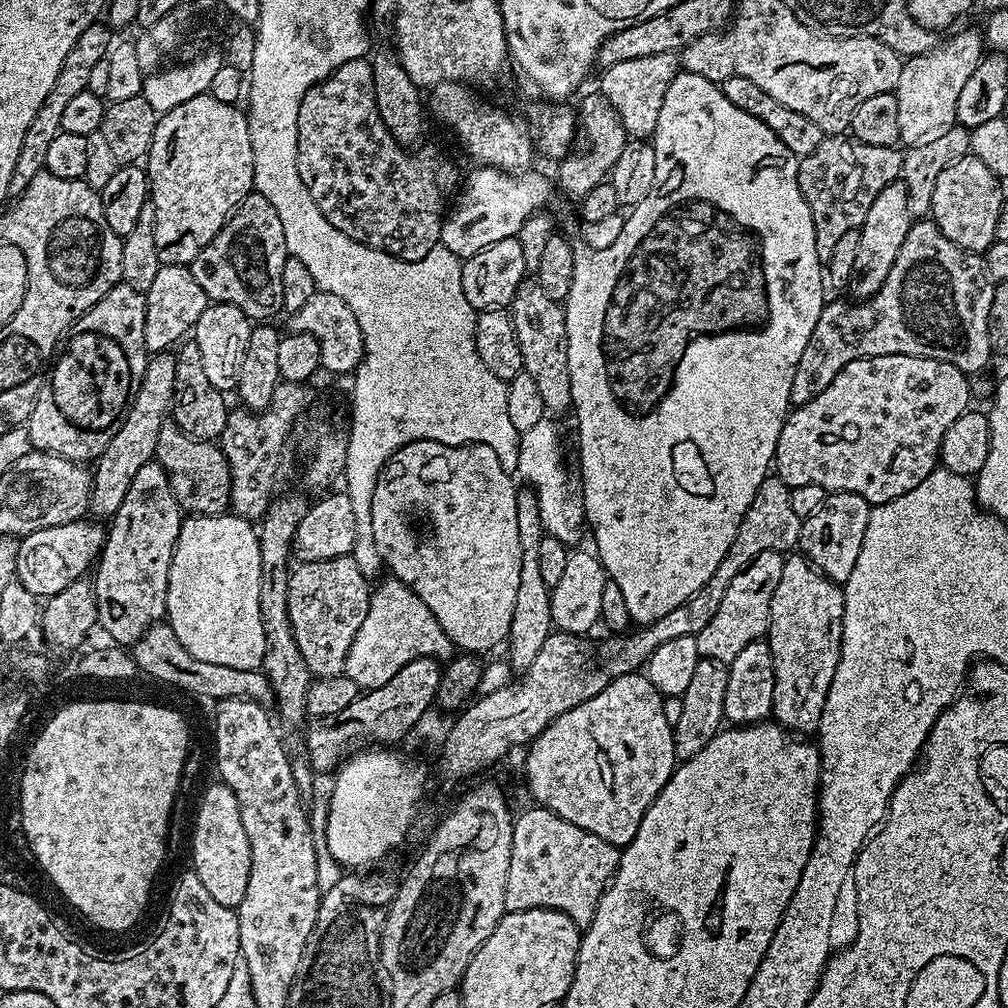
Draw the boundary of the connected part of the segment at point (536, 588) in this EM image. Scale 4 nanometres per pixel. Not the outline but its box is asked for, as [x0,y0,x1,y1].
[506,486,553,674]

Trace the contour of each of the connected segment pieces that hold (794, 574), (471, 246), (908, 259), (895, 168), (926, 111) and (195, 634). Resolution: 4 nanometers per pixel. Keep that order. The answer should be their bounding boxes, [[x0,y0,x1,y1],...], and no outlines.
[[767,554,844,734],[440,166,554,258],[790,219,994,404],[796,134,904,262],[896,29,986,146],[166,514,266,670]]

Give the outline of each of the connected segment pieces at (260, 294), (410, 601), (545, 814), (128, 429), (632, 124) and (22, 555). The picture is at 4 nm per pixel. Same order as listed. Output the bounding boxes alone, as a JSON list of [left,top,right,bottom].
[[190,191,288,322],[343,579,454,690],[505,807,621,930],[88,351,176,517],[598,52,681,138],[16,518,105,598]]

